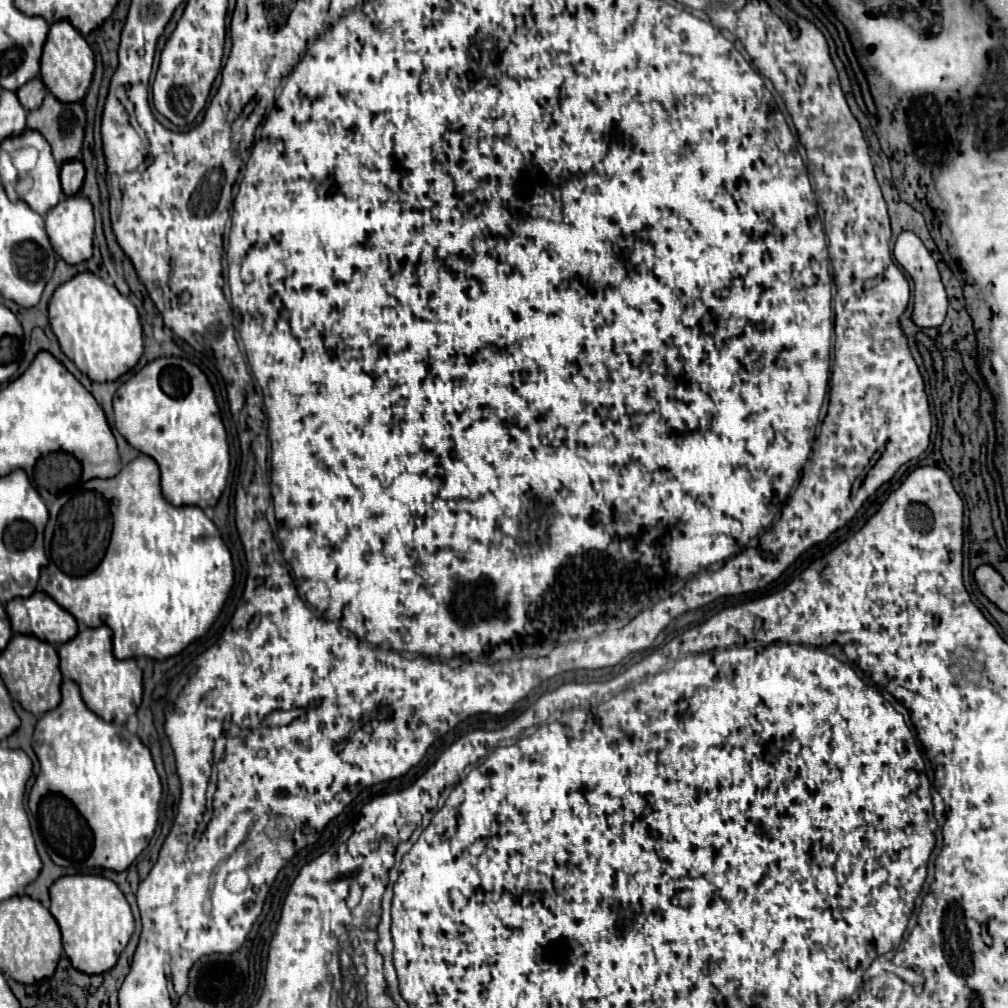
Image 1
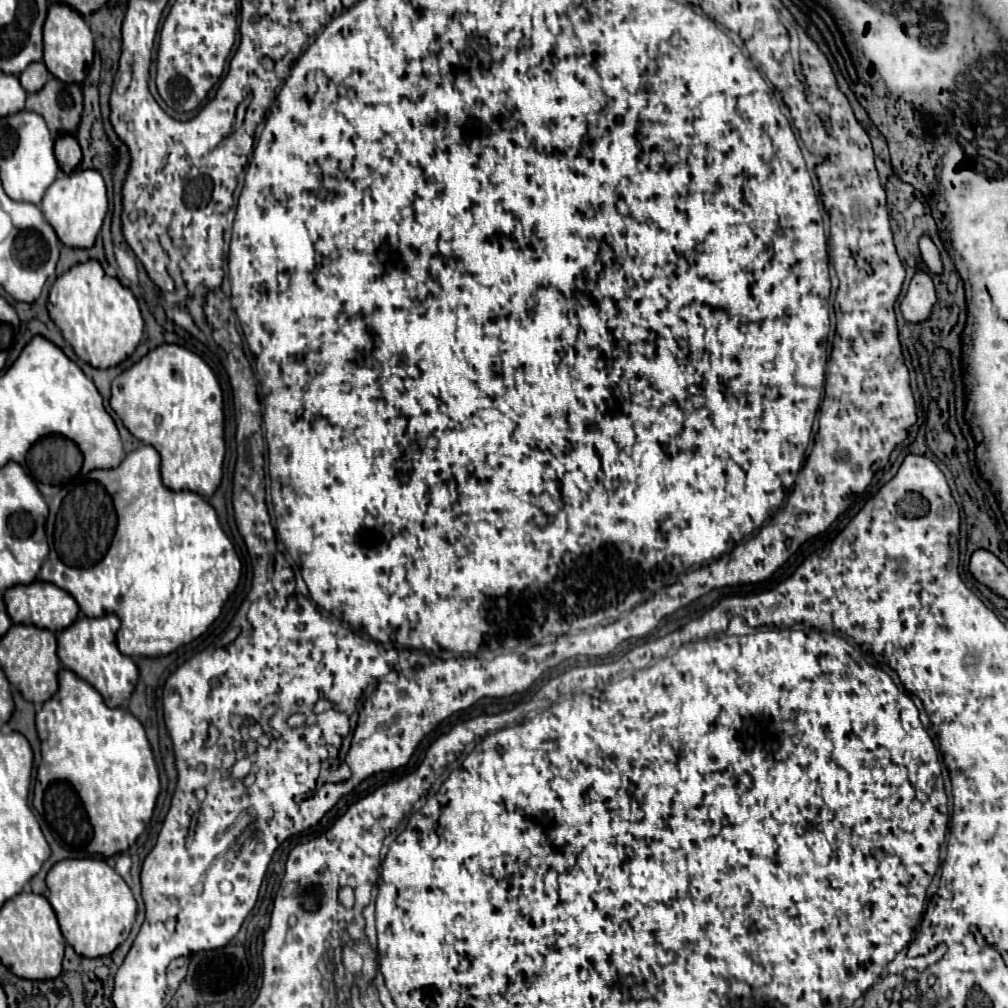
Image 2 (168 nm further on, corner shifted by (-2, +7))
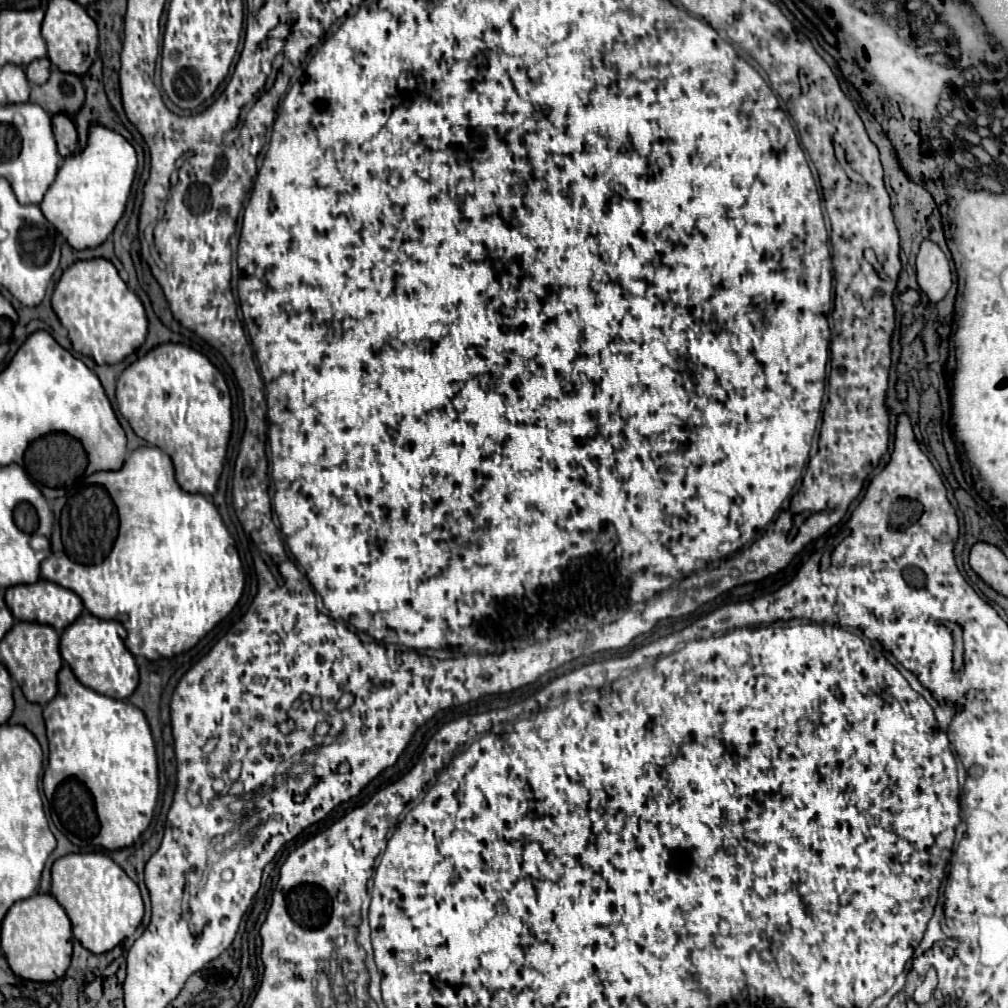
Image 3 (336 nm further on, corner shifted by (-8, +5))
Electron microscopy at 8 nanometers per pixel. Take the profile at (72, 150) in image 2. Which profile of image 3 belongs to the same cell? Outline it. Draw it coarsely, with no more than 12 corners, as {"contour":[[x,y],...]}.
{"contour":[[69,115],[53,117],[61,157],[77,149],[77,129]]}

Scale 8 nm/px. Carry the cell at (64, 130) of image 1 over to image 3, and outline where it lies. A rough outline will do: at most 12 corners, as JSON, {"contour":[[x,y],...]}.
{"contour":[[53,69],[31,103],[75,117],[85,103],[81,77]]}

